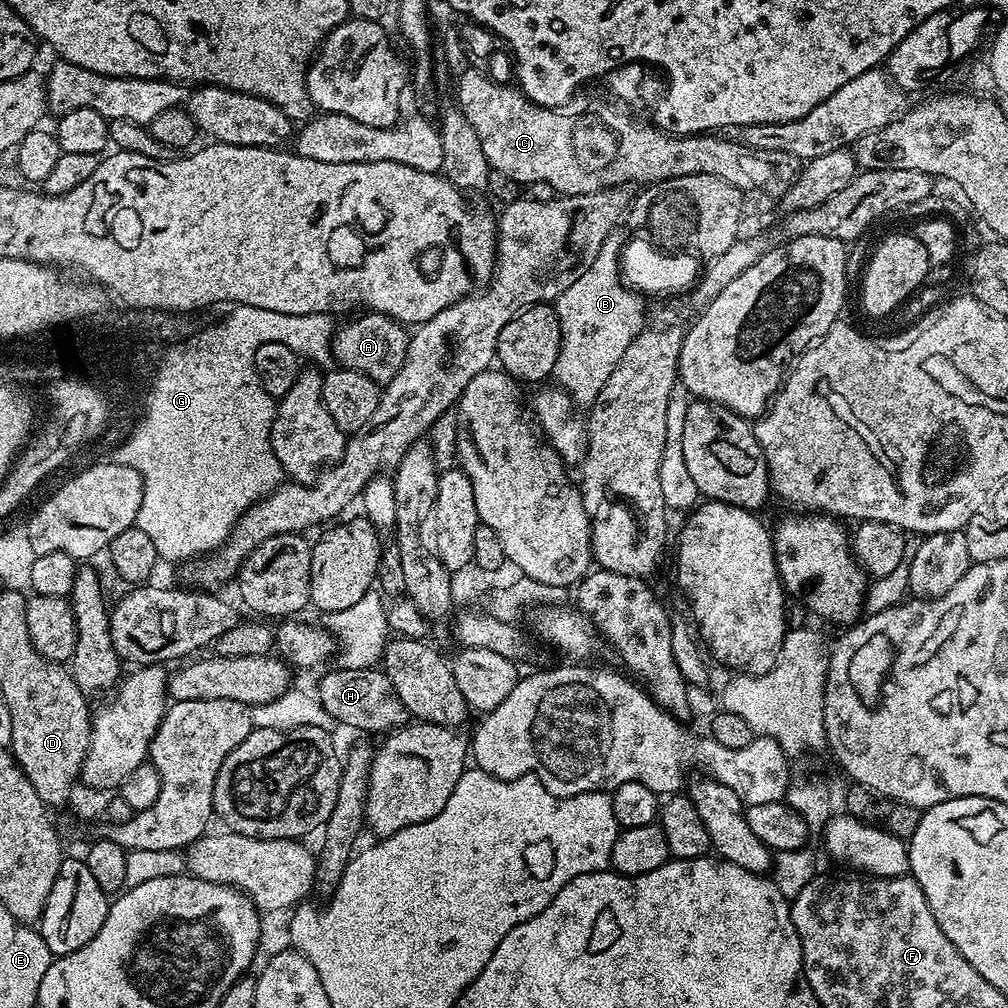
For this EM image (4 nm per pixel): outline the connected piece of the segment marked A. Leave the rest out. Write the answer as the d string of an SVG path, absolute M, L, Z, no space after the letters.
M365 311L360 315L364 316L342 325L341 328L339 325L335 329L334 356L336 352L337 358L340 359L339 367L349 368L358 374L366 374L366 378L370 378L378 385L389 384L394 374L398 374L398 370L402 370L404 365L409 329L399 320L390 318L381 312Z

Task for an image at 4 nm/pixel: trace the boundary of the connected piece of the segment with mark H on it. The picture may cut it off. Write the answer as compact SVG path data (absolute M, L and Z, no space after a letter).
M337 667L320 680L318 699L337 725L357 728L360 732L391 733L405 723L406 709L390 678L379 667L344 669Z

